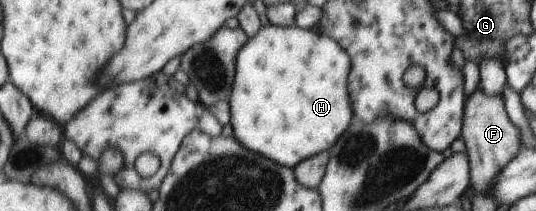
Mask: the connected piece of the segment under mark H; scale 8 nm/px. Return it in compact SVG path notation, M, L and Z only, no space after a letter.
M267 24L266 26L261 26L261 30L259 30L255 36L248 36L247 42L245 42L245 44L241 46L241 50L237 52L235 78L233 78L233 88L231 88L231 94L229 96L229 122L233 128L232 137L235 138L235 140L241 140L241 144L245 144L245 148L253 148L253 152L257 154L261 152L261 156L269 156L272 161L277 160L277 164L295 170L299 163L303 163L305 159L313 156L313 154L319 154L319 152L329 150L329 148L339 140L339 134L343 134L343 132L349 128L351 118L353 118L351 100L349 100L349 90L347 90L349 72L351 72L349 54L330 36L323 36L322 34L313 32L311 29L302 29L296 25L275 26Z

